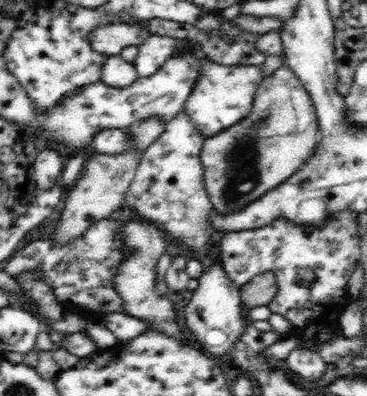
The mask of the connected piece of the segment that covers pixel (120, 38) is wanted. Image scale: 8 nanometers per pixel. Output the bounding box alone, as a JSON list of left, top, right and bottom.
[89,23,149,56]

